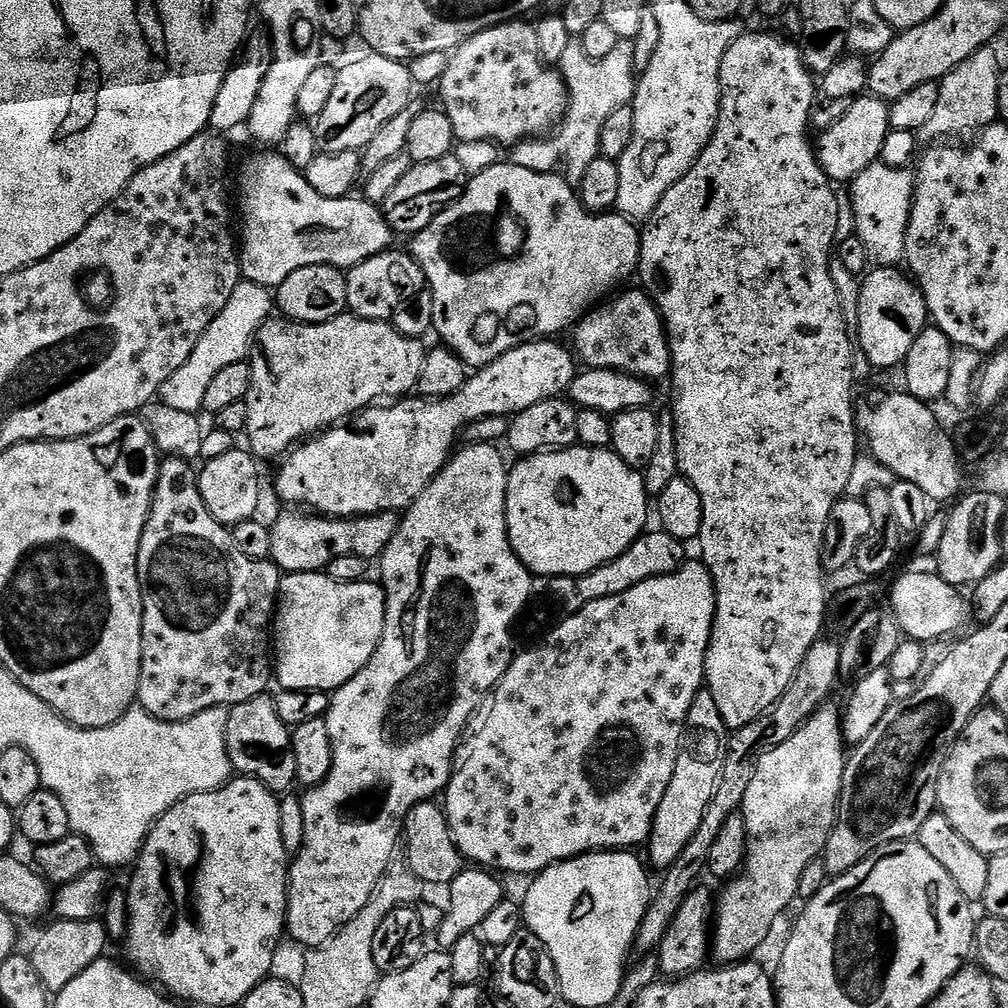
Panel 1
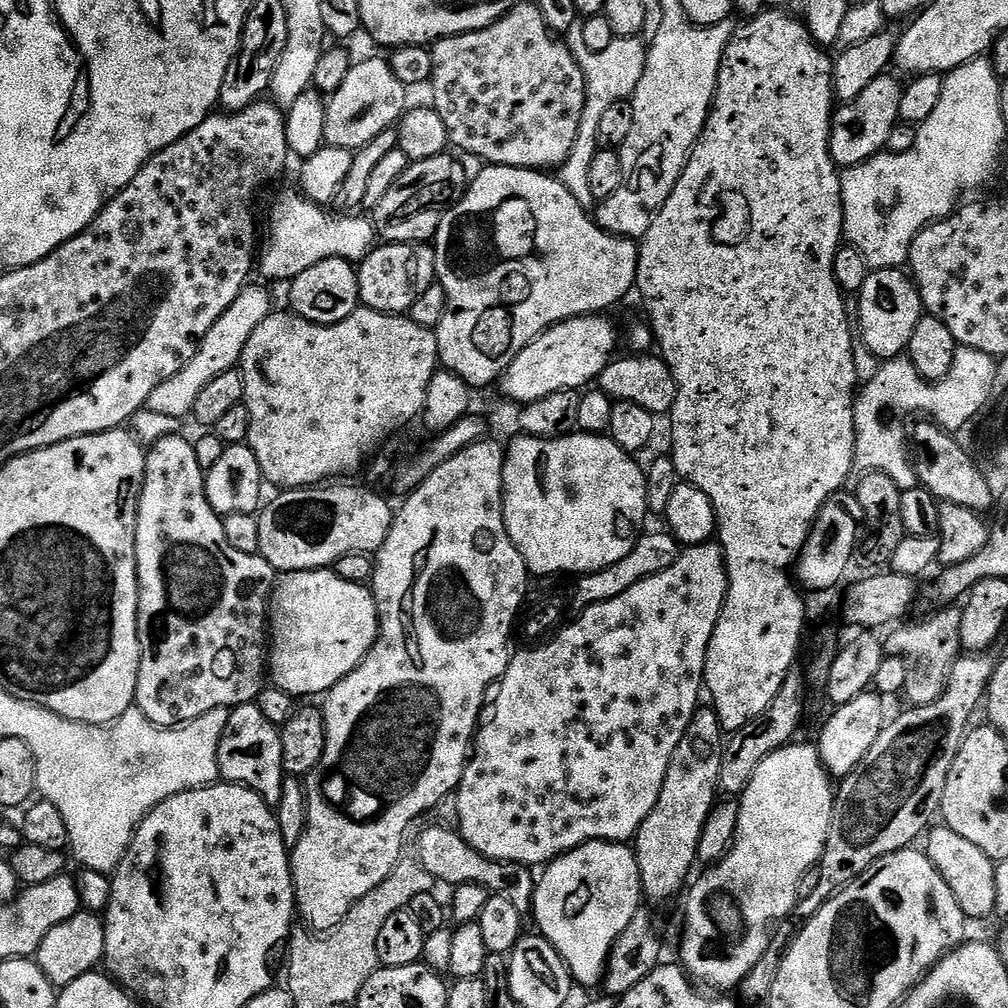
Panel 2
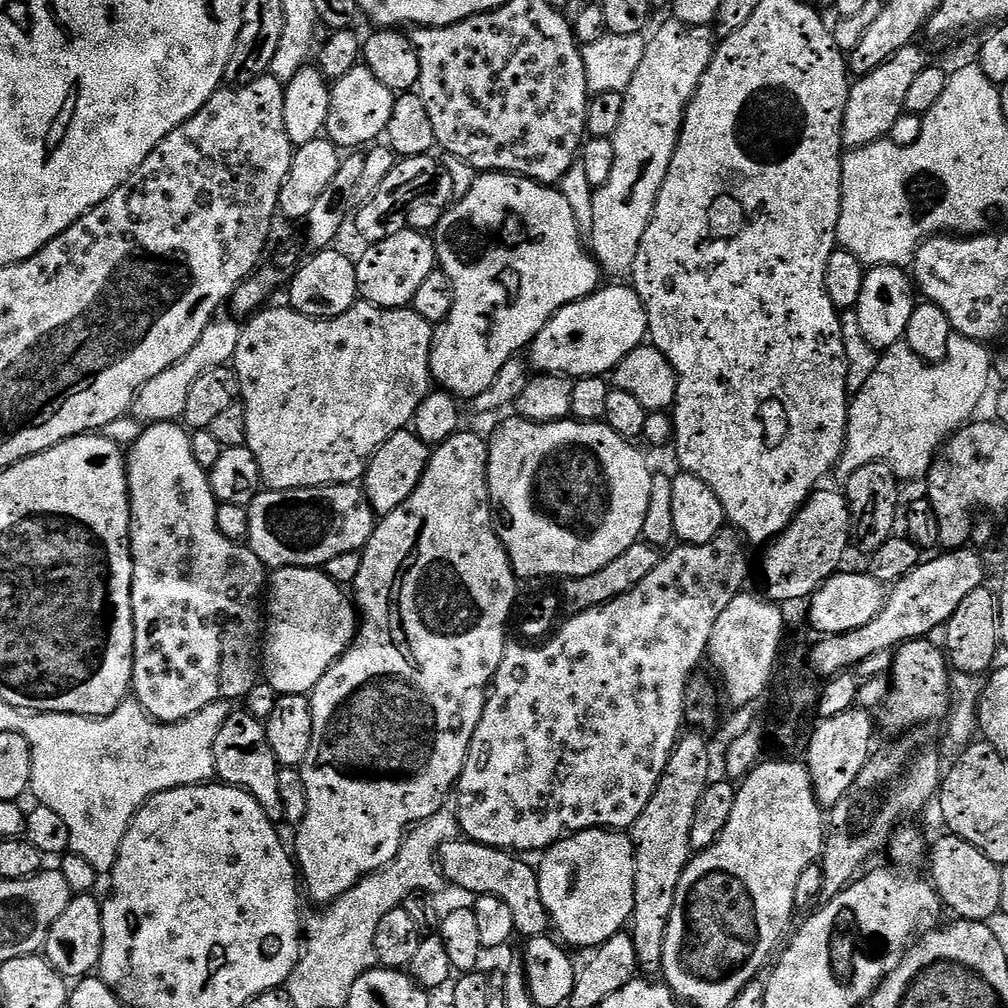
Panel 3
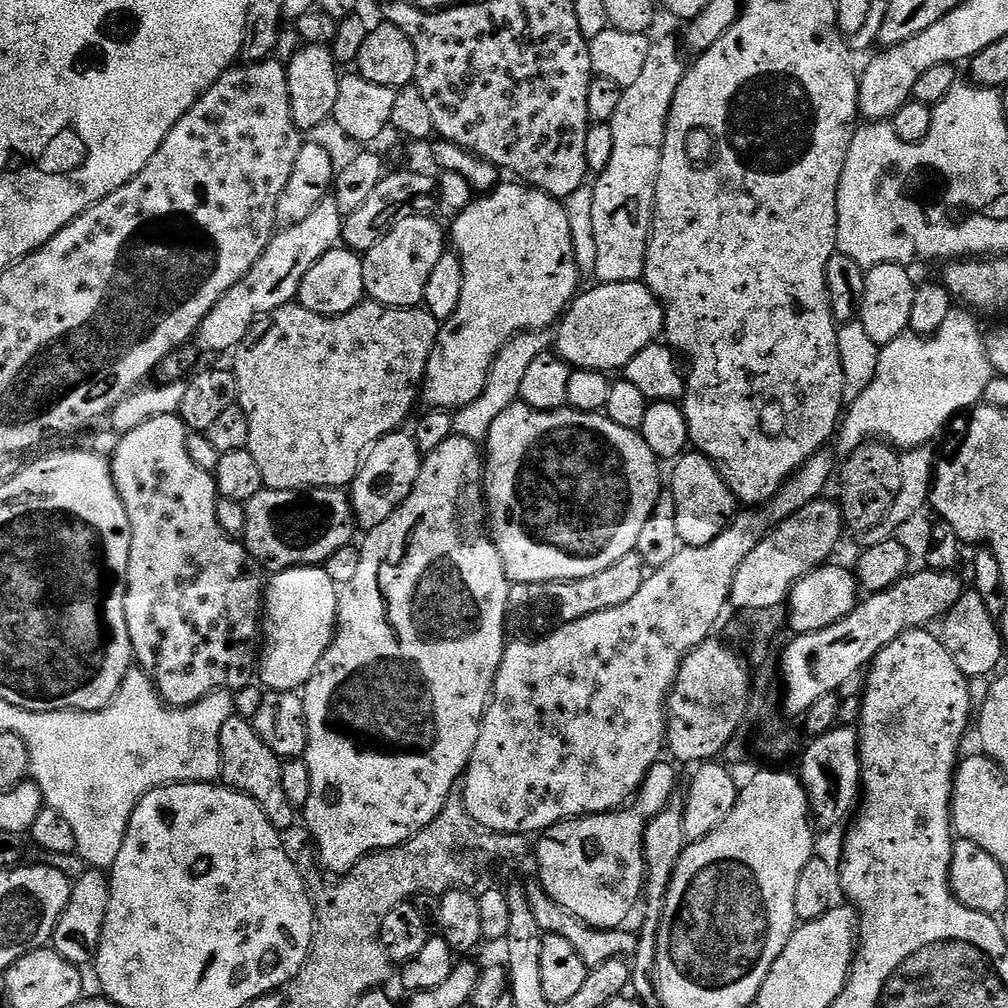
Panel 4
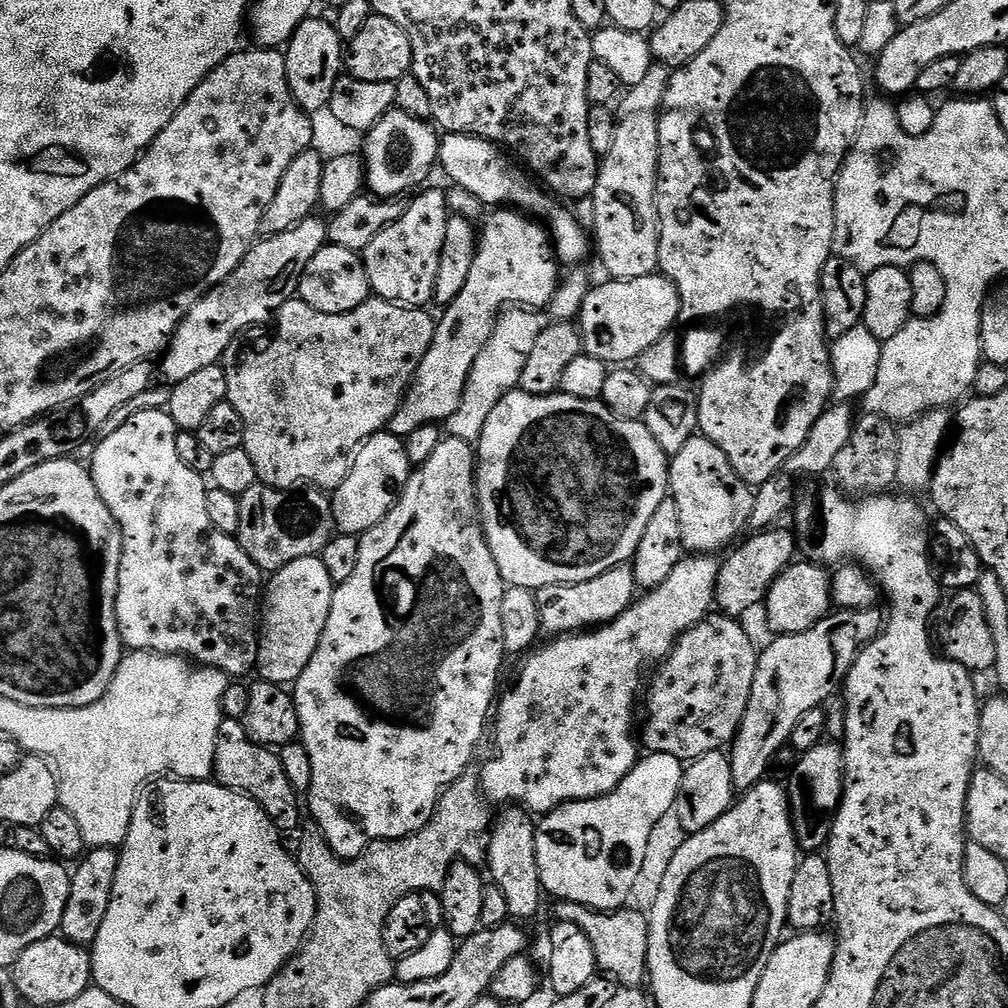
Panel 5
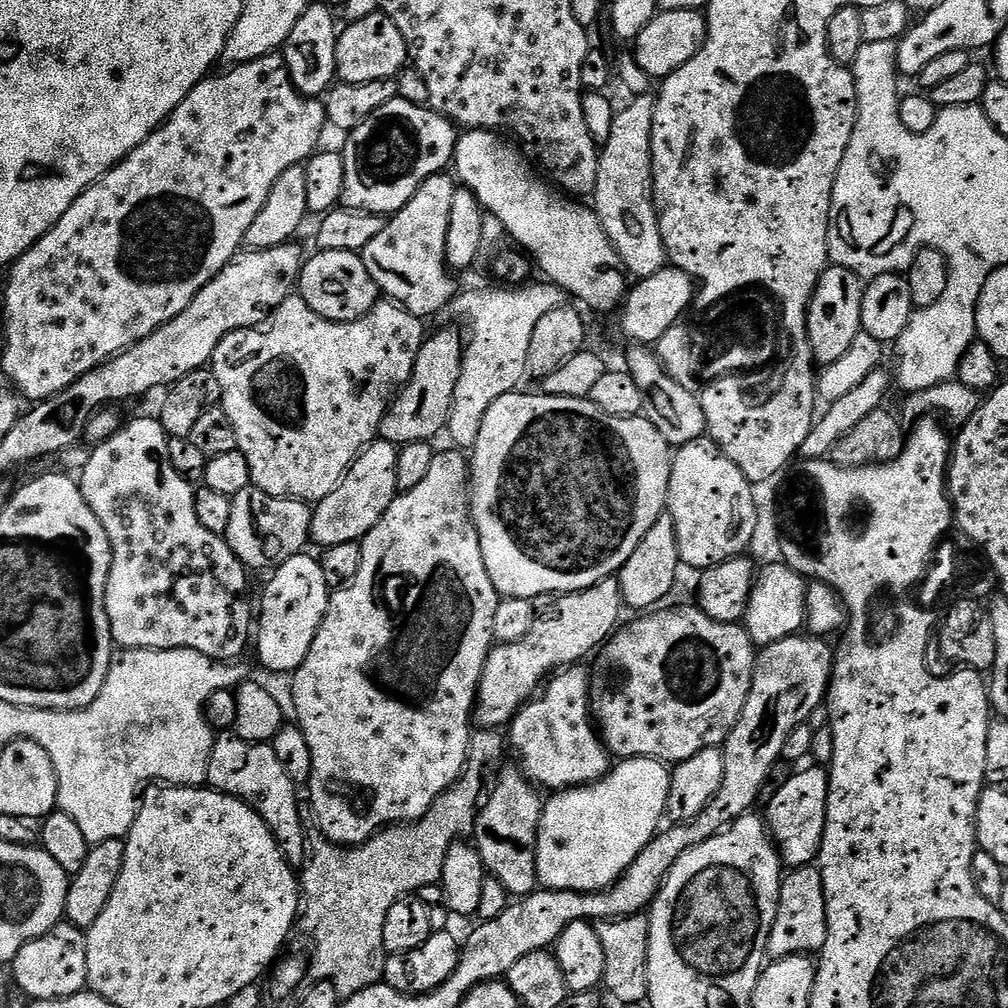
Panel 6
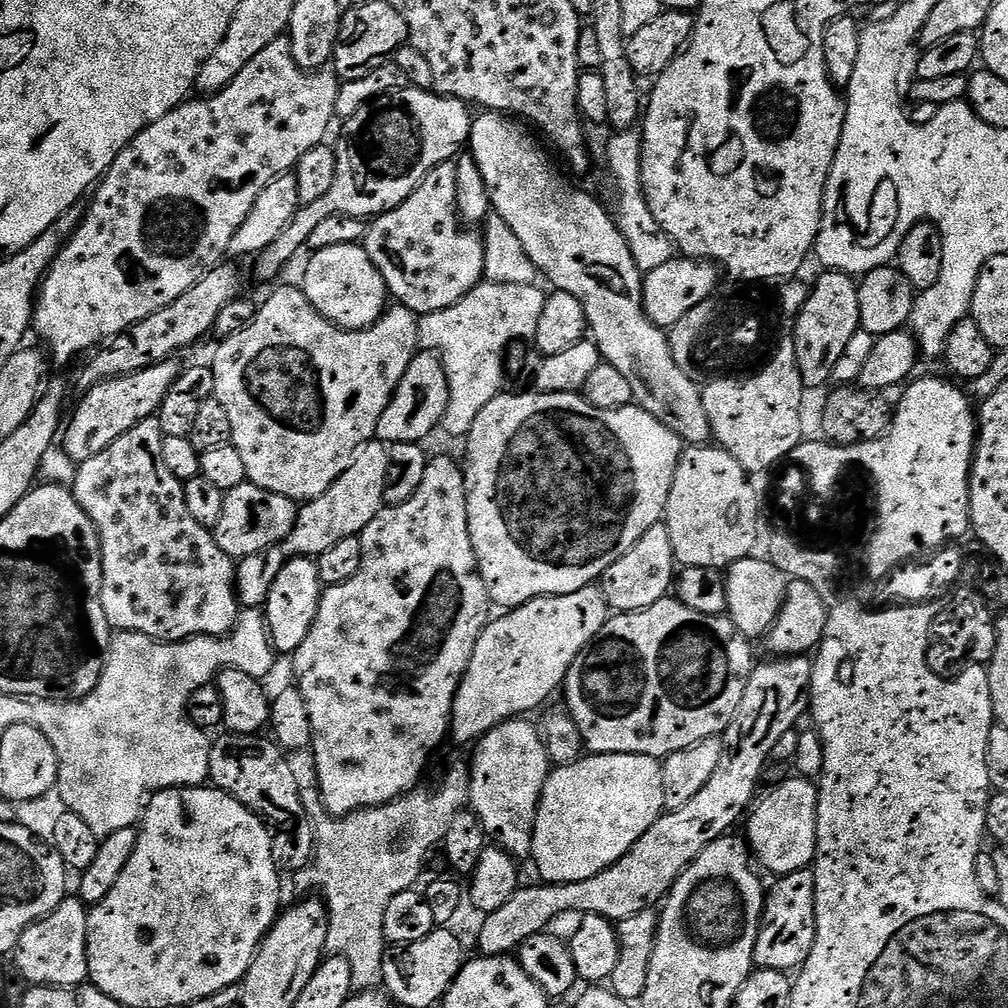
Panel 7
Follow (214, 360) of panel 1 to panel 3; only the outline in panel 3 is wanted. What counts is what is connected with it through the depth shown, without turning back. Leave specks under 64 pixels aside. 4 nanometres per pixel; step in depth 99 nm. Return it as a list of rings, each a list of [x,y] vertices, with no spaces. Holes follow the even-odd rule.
[[[235,319],[232,320],[213,320],[206,326],[206,330],[202,330],[202,338],[194,342],[194,350],[190,350],[186,358],[174,362],[174,366],[162,370],[162,374],[155,378],[150,378],[150,382],[146,382],[146,386],[142,386],[142,390],[134,398],[130,416],[143,426],[179,421],[186,410],[186,398],[189,397],[194,382],[198,382],[198,378],[206,374],[206,370],[225,367],[235,357],[241,325]]]

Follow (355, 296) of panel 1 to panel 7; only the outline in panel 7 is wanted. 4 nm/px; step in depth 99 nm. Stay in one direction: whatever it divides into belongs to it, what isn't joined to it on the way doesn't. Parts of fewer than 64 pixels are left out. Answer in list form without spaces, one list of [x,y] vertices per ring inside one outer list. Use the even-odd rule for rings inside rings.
[[[452,162],[431,168],[410,198],[406,198],[394,210],[375,217],[368,224],[362,246],[366,254],[370,254],[370,262],[378,266],[391,299],[397,305],[415,312],[417,317],[454,306],[485,279],[484,241],[479,231],[462,226],[456,210],[456,165]]]

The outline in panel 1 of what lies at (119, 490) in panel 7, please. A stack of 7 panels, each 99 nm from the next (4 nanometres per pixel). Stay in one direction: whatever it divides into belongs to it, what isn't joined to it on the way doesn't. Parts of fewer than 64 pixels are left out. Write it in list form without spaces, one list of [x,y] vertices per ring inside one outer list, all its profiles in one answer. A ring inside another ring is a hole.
[[[168,458],[161,463],[158,482],[152,495],[152,508],[148,511],[148,521],[138,550],[138,578],[144,607],[142,662],[140,663],[140,681],[136,691],[139,707],[145,708],[150,715],[159,720],[188,720],[192,716],[202,714],[202,710],[241,704],[247,700],[253,700],[256,696],[265,695],[269,691],[268,680],[270,684],[274,676],[274,656],[270,651],[270,629],[274,624],[282,573],[271,559],[251,560],[245,558],[234,547],[231,531],[225,525],[219,524],[210,514],[210,510],[206,510],[200,494],[197,469],[187,460]]]

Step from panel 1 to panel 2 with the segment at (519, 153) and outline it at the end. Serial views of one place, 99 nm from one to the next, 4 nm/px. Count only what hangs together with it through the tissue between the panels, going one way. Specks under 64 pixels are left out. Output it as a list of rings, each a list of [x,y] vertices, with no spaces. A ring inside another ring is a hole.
[[[578,30],[567,33],[566,43],[572,50],[578,66],[584,75],[584,89],[586,90],[586,106],[582,110],[582,122],[578,126],[578,138],[558,169],[558,179],[578,198],[578,206],[588,210],[594,201],[590,194],[590,162],[594,162],[594,154],[598,151],[598,121],[607,107],[614,102],[627,100],[634,94],[638,86],[638,78],[642,78],[642,70],[646,66],[648,44],[640,36],[621,36],[610,42],[602,50],[595,52],[582,42],[582,34]]]

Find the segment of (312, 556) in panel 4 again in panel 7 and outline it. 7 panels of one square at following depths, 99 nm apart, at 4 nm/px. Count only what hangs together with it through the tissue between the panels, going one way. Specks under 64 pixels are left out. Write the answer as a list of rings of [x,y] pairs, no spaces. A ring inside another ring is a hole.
[[[247,482],[242,486],[234,486],[234,490],[224,494],[222,518],[218,518],[218,526],[214,530],[218,546],[233,558],[264,552],[275,544],[281,544],[290,534],[290,530],[294,530],[297,511],[297,501],[282,494],[262,490],[258,485]]]

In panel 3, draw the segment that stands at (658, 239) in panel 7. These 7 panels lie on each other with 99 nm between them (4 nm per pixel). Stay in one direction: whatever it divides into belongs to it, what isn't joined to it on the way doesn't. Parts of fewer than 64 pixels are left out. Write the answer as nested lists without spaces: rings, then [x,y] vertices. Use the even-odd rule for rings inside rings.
[[[668,18],[668,21],[650,36],[646,54],[642,54],[642,62],[638,65],[638,70],[634,70],[630,86],[623,92],[622,122],[618,122],[618,130],[610,137],[614,146],[614,171],[610,173],[610,182],[592,193],[594,226],[590,237],[590,251],[607,275],[609,272],[610,275],[616,276],[612,278],[627,277],[634,266],[634,258],[638,258],[638,246],[642,246],[642,238],[652,221],[656,199],[670,170],[670,158],[674,158],[684,112],[698,90],[698,82],[702,82],[702,74],[706,74],[712,61],[714,39],[712,40],[711,31],[713,32],[713,29],[708,26],[684,24],[681,20]]]

